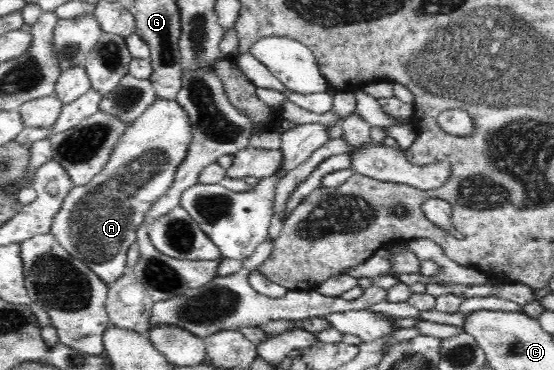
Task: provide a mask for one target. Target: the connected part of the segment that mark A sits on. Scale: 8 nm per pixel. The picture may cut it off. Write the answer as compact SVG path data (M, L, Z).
M155 98L143 114L129 124L111 153L105 168L83 186L74 186L65 197L61 210L53 219L50 233L71 257L89 266L107 285L113 285L125 273L128 251L137 243L135 233L146 221L152 206L172 187L177 169L186 159L193 138L192 124L187 112L176 98Z

